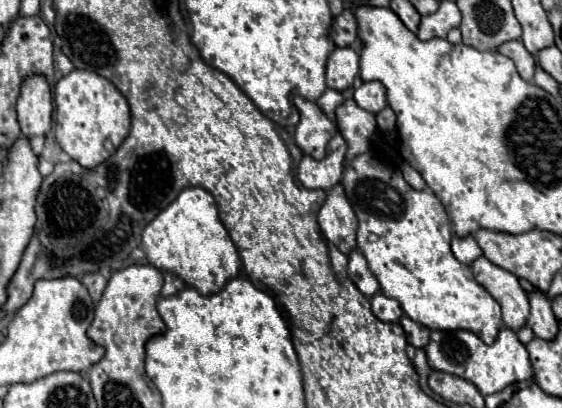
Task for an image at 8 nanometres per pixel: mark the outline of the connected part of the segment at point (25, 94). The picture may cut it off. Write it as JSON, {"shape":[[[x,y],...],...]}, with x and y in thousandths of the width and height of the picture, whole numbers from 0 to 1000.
{"shape":[[[78,184],[43,194],[32,238],[32,297],[46,336],[82,331],[93,306],[93,223]]]}

